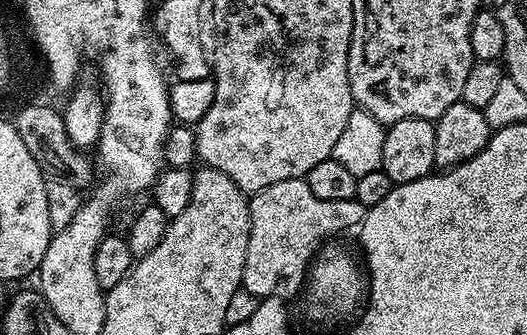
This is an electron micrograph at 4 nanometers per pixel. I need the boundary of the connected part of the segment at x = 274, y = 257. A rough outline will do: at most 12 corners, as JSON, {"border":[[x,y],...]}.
{"border":[[301,177],[250,198],[241,288],[299,293],[309,266],[368,211]]}

